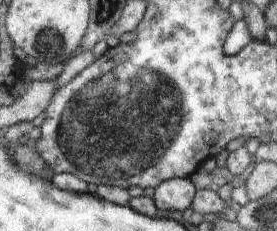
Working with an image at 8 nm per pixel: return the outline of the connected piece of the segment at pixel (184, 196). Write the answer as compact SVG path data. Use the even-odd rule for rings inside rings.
M171 178L154 188L153 203L163 211L182 212L194 203L198 190L190 179Z

